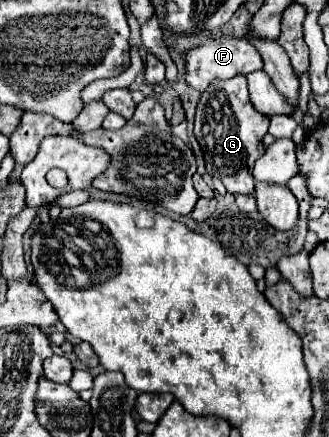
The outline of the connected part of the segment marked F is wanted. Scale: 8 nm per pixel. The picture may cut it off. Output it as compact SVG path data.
M217 33L217 35L209 37L205 43L197 45L185 53L183 79L189 87L203 93L213 79L229 79L229 77L237 77L237 75L247 75L257 69L263 69L261 55L257 53L257 49L253 45L249 45L249 41L245 37L235 37L233 33L227 33L227 35Z

